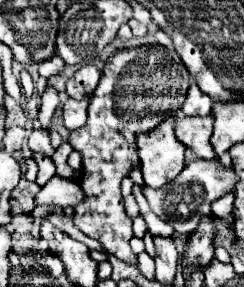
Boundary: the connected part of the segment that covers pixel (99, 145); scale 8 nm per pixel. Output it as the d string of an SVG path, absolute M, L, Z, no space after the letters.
M116 50L116 54L106 60L100 84L90 98L86 124L80 130L72 132L68 138L72 148L80 150L82 154L80 186L86 194L86 200L74 208L76 212L73 220L84 234L100 240L106 252L114 254L116 258L128 264L136 264L136 254L130 250L130 244L128 244L128 240L132 238L132 220L124 212L120 182L124 176L128 176L130 168L138 164L138 152L134 142L138 124L124 122L124 118L120 118L116 112L116 102L112 100L112 92L116 92L116 80L120 80L120 76L124 76L130 70L120 64L120 52L122 50Z

